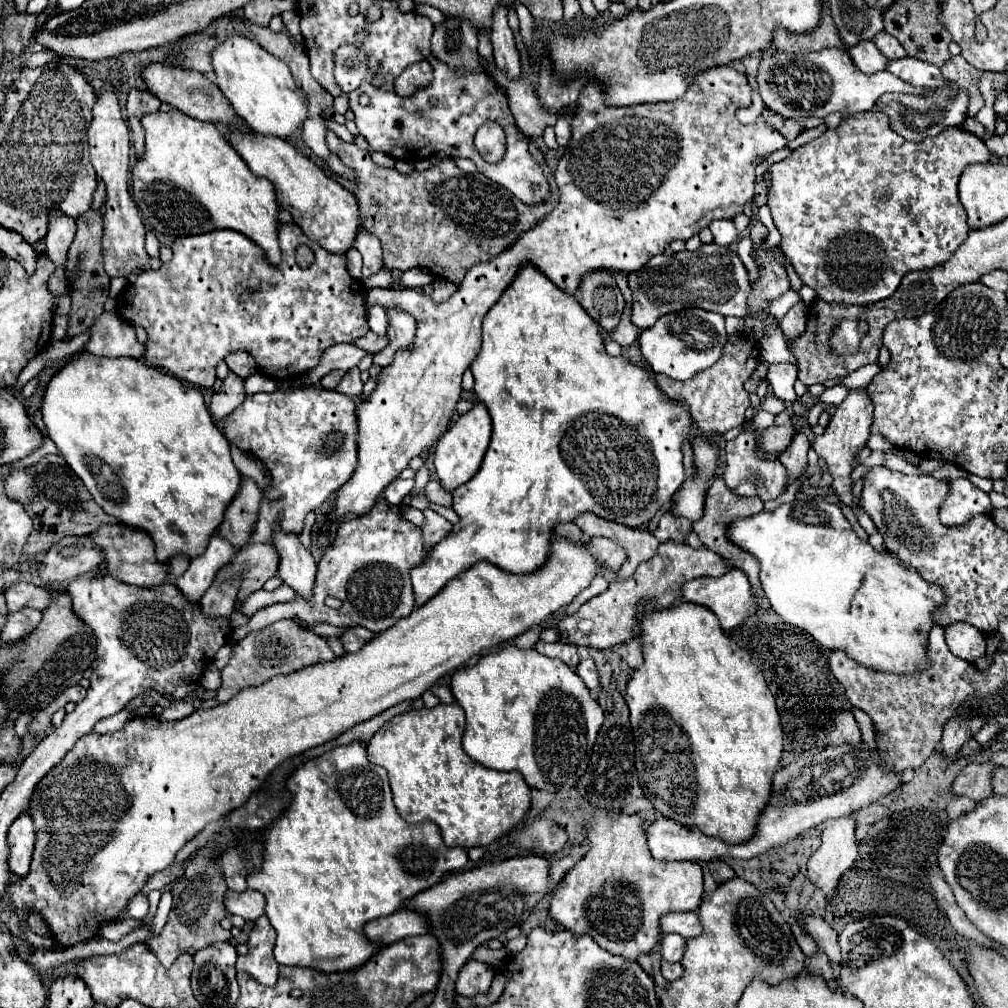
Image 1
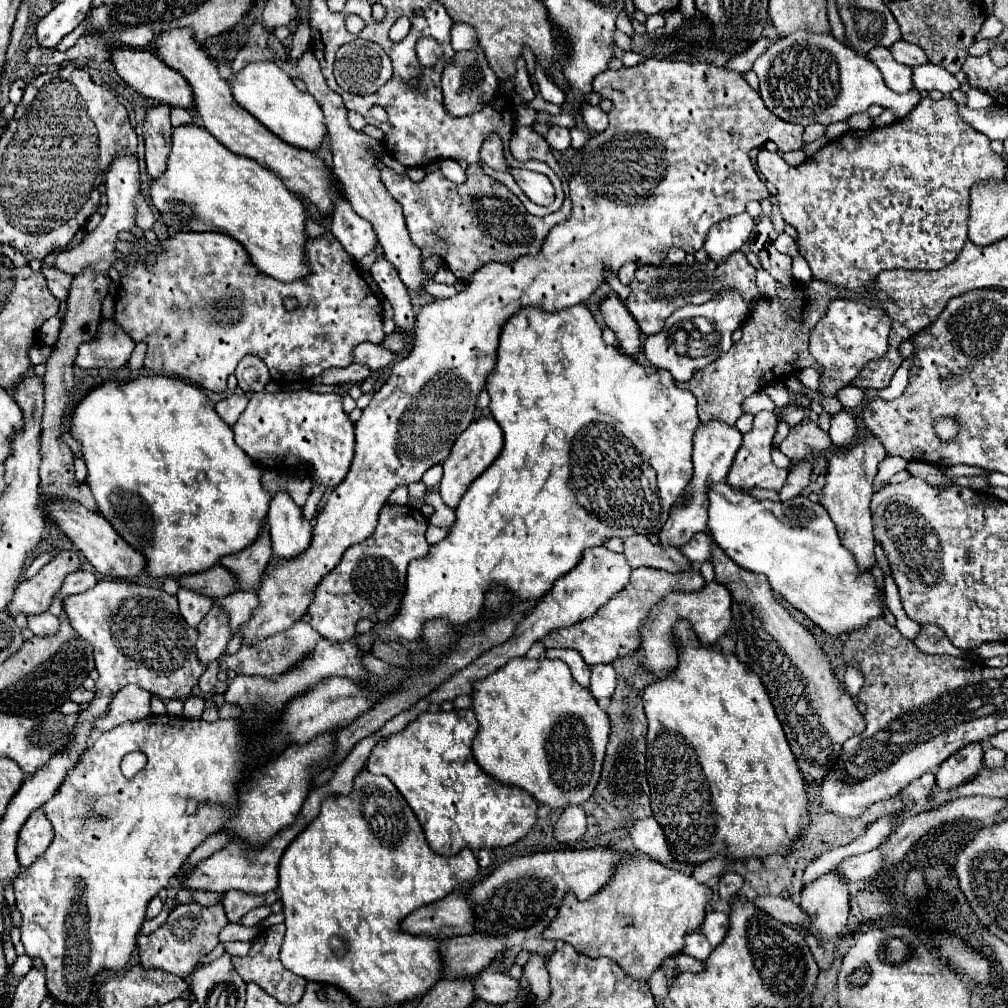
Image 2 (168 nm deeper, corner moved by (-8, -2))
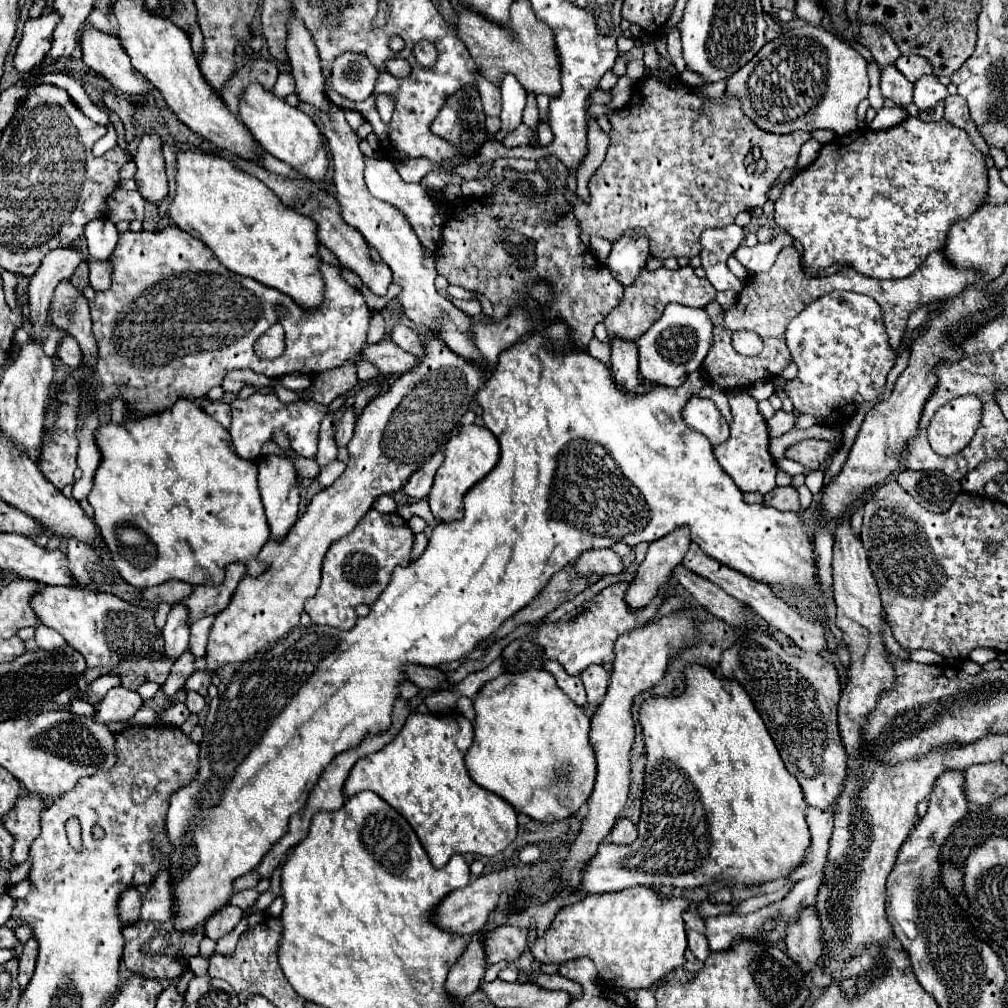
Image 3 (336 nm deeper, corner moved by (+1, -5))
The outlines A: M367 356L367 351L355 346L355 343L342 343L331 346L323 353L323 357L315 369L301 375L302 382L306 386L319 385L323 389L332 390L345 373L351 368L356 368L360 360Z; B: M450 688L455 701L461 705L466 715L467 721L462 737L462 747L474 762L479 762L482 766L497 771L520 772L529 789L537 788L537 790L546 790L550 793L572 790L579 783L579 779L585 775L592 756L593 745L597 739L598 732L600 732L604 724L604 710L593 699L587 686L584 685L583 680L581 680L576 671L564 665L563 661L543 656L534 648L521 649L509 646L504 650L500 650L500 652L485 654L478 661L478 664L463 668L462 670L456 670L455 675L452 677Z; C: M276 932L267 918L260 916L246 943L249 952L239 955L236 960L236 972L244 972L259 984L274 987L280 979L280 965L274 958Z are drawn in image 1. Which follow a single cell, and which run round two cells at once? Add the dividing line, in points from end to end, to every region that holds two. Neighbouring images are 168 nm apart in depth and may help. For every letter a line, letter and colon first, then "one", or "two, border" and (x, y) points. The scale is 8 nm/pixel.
A: two, border (345, 372), (338, 368), (331, 369), (320, 378), (319, 384)
B: one
C: one

